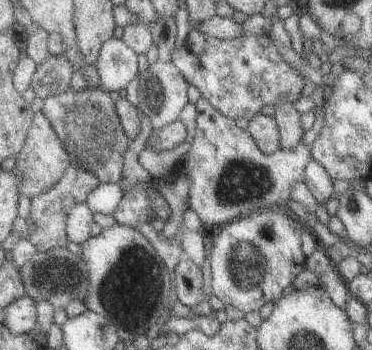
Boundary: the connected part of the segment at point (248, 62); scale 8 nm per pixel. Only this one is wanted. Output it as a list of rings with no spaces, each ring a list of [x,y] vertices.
[[[189,29],[182,46],[171,50],[169,61],[184,80],[198,90],[199,98],[232,120],[245,118],[248,121],[266,104],[293,104],[304,85],[302,76],[280,58],[267,35],[217,39],[198,29]]]

